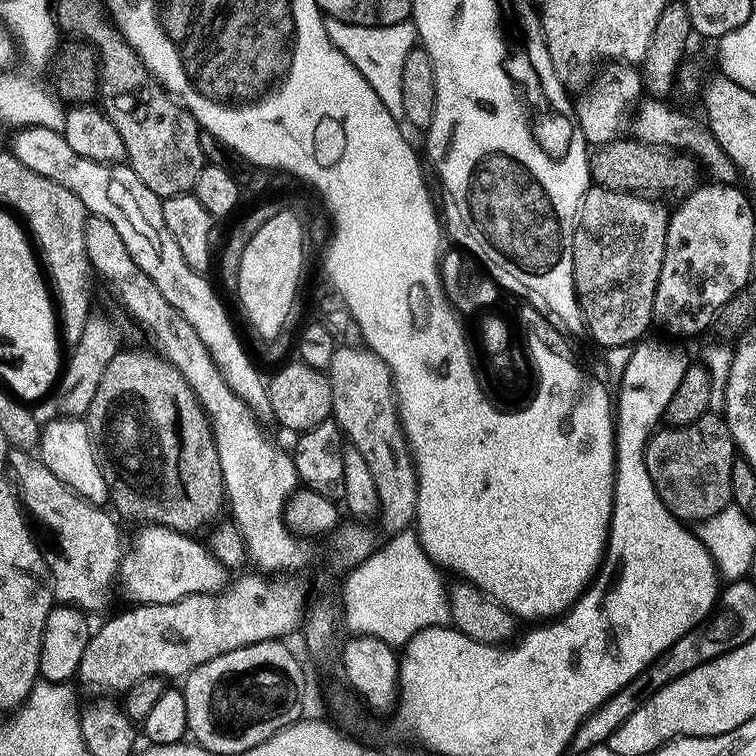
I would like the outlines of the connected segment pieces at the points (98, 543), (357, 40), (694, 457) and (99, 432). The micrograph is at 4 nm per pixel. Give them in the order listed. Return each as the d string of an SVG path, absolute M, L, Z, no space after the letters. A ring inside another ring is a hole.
M9 447L7 467L12 468L11 475L18 485L23 507L29 513L32 511L52 535L52 545L46 548L44 560L48 564L53 597L60 604L70 604L85 614L102 611L112 600L111 584L117 583L120 563L126 553L113 513L101 505L81 500L61 480L54 478L32 452Z
M328 18L324 25L330 42L334 42L334 46L338 46L338 50L346 54L346 58L350 58L362 78L366 78L366 82L374 86L374 94L382 98L382 106L386 106L392 116L403 117L402 65L406 62L406 54L410 54L410 50L418 44L415 24L405 22L390 26L358 26Z
M705 414L689 424L661 427L648 437L648 443L644 446L646 470L651 472L652 481L656 484L662 502L672 511L673 516L684 522L703 522L728 505L732 498L730 470L733 459L732 435L727 420L720 414Z
M152 350L116 352L110 366L106 366L106 374L102 374L102 382L98 382L98 394L94 394L94 402L90 402L86 423L102 478L106 478L108 498L117 517L137 520L140 526L160 525L172 531L196 534L203 524L211 525L220 507L225 507L222 466L218 462L216 439L212 436L208 415L186 378L182 378L177 368L162 355ZM180 428L200 428L200 436L183 440Z

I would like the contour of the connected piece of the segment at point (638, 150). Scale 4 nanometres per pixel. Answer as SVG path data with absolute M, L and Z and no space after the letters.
M621 138L599 145L591 153L588 170L595 187L649 198L669 196L672 202L679 202L691 194L701 179L701 169L691 156L667 148L655 148L653 144L643 144L635 138Z

